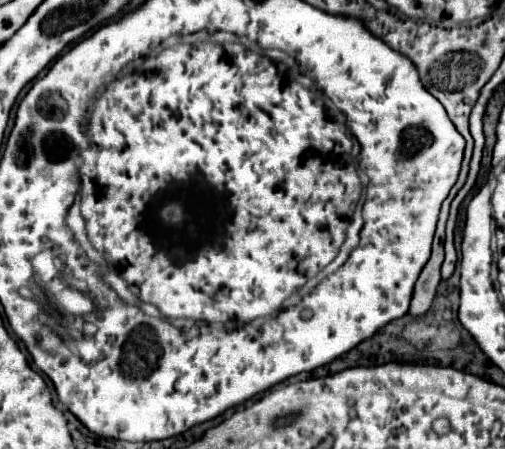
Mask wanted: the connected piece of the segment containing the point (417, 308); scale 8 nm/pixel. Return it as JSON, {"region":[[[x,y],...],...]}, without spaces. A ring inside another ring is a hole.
{"region":[[[440,214],[440,222],[438,222],[438,230],[434,236],[434,244],[432,244],[432,258],[428,260],[428,264],[424,266],[424,270],[420,272],[420,278],[414,286],[414,294],[412,294],[412,304],[410,304],[410,314],[424,314],[428,310],[428,306],[432,306],[436,288],[440,284],[440,266],[444,260],[444,226],[446,226],[448,214]]]}

